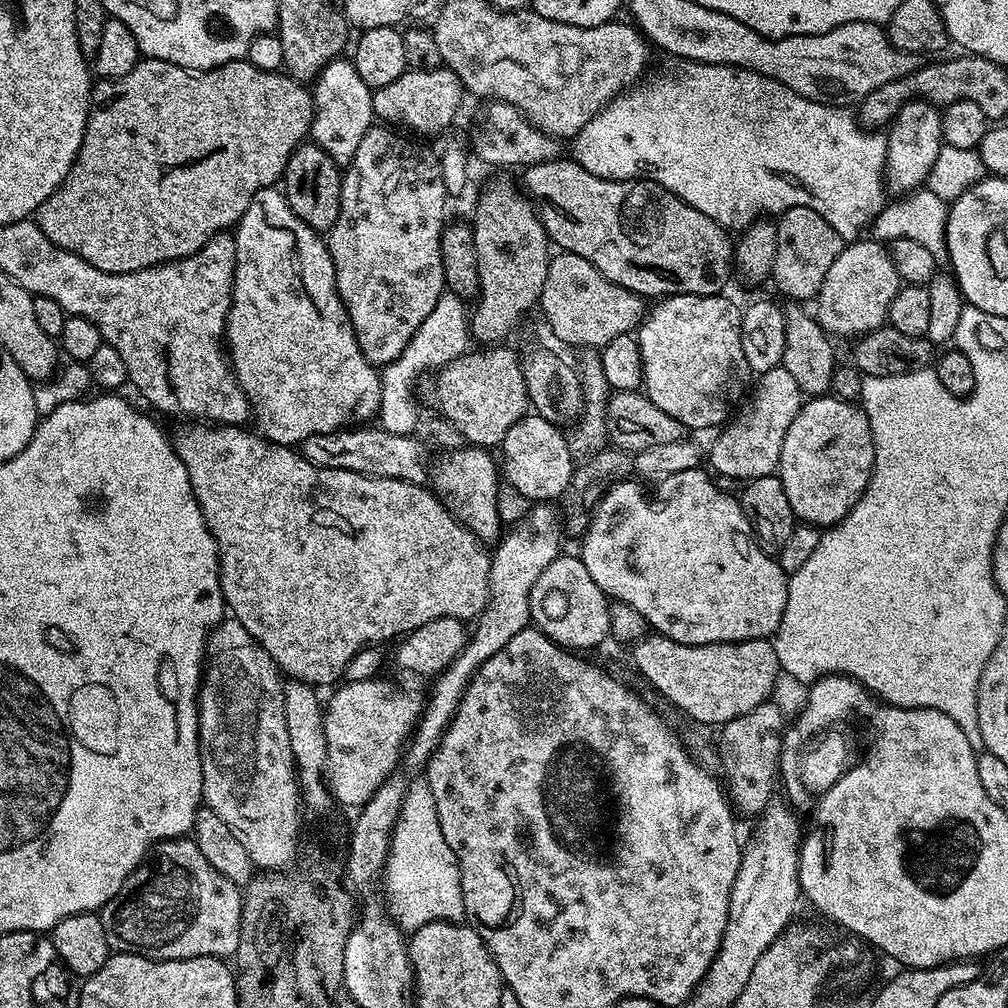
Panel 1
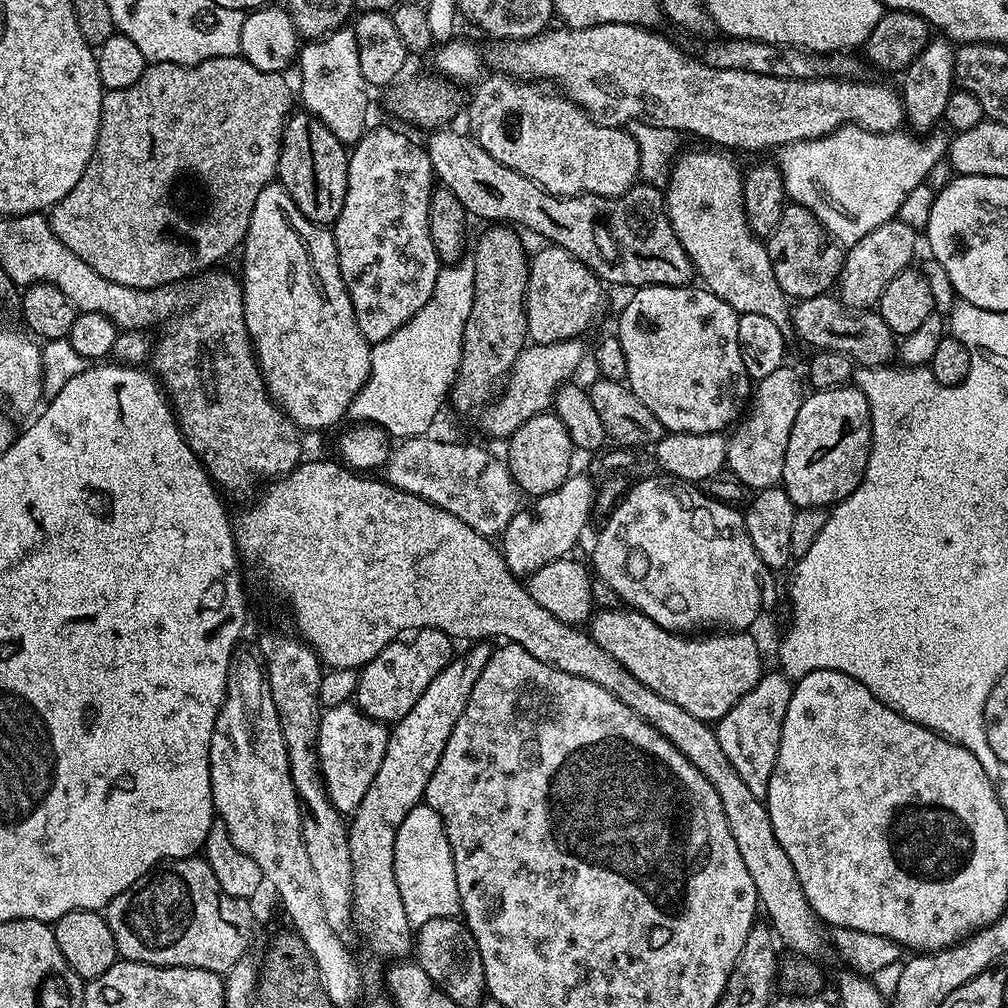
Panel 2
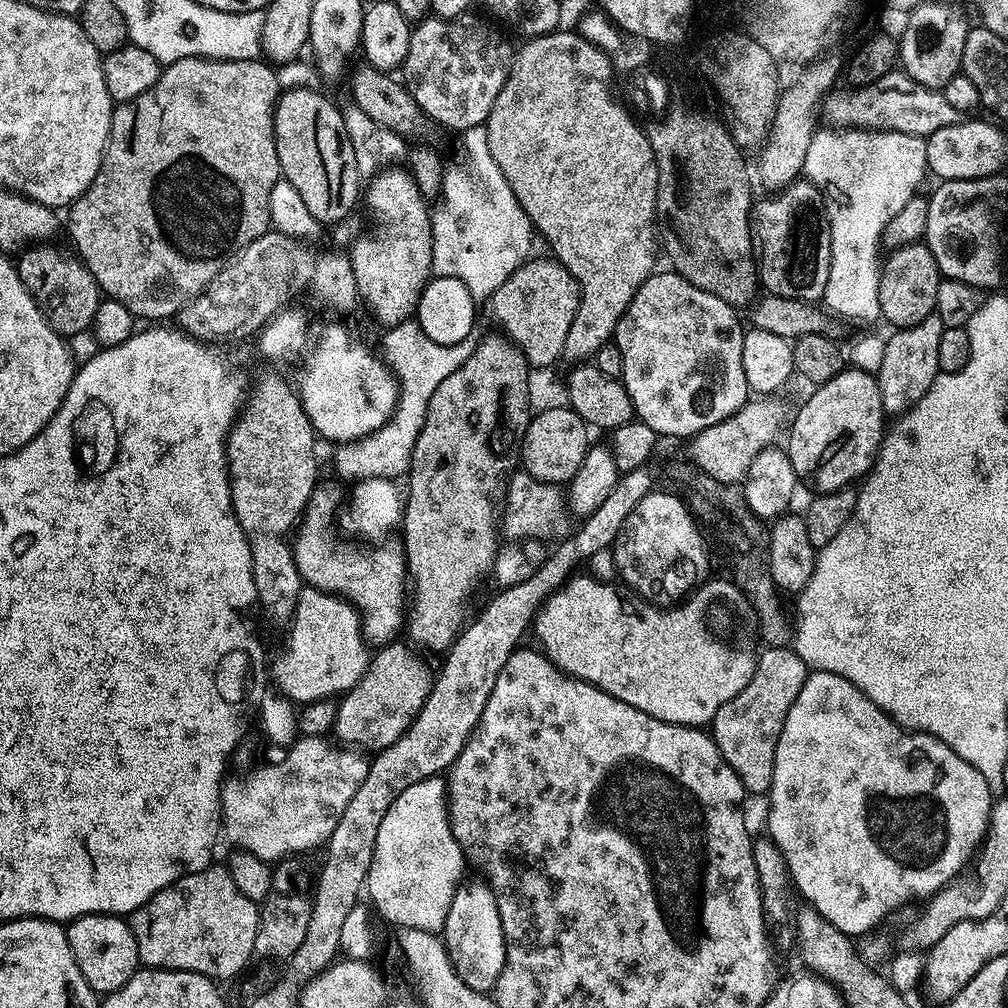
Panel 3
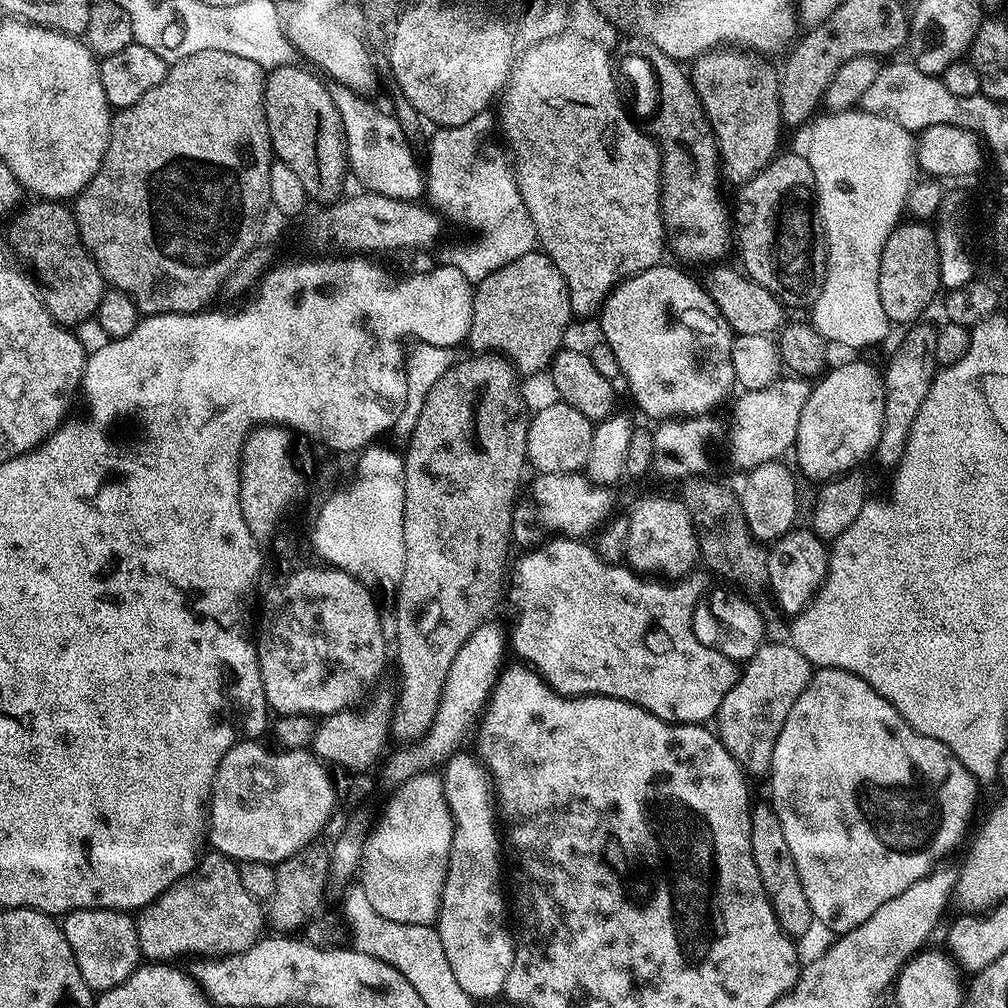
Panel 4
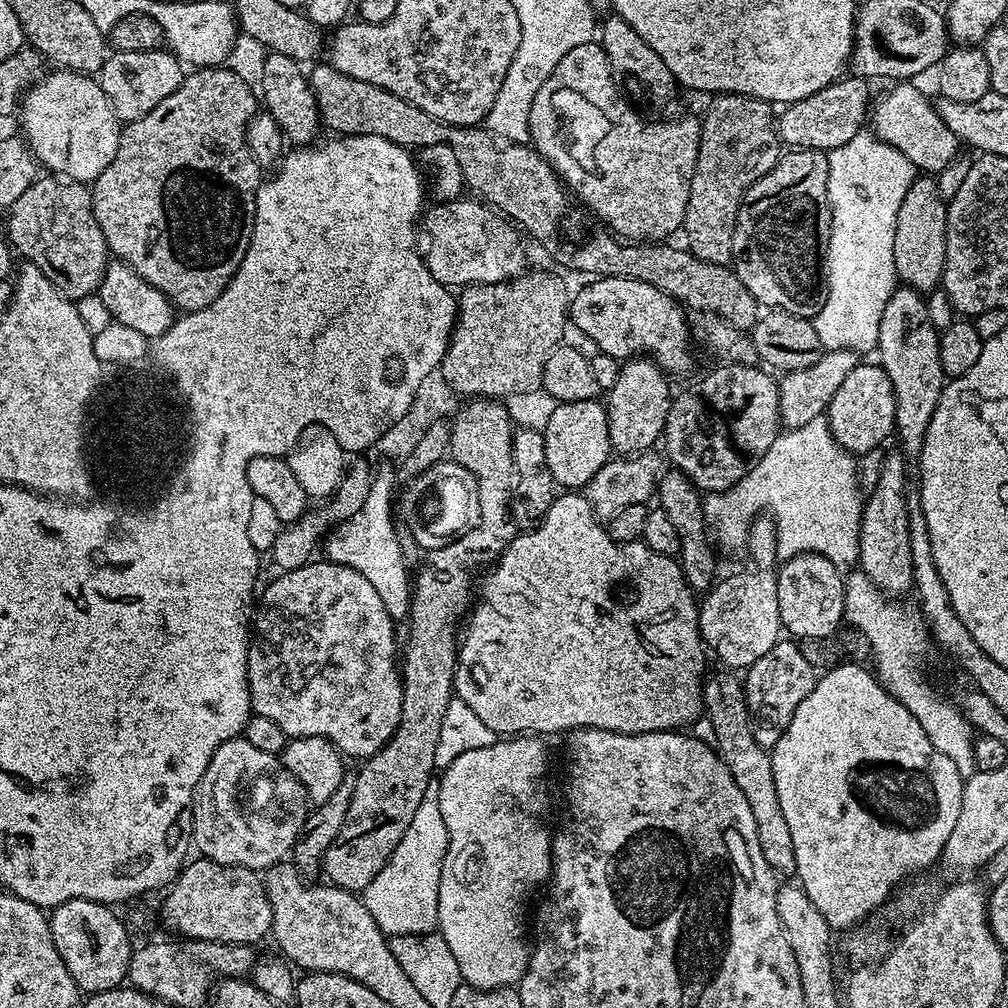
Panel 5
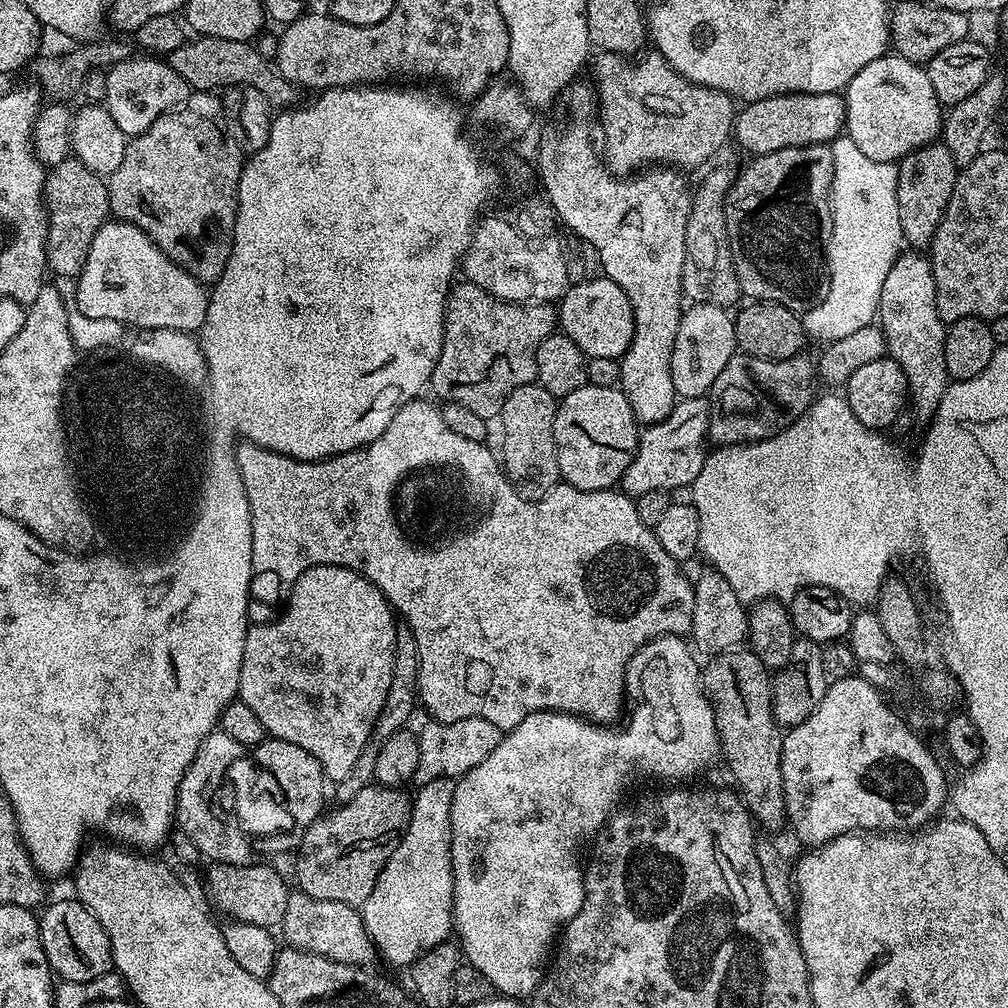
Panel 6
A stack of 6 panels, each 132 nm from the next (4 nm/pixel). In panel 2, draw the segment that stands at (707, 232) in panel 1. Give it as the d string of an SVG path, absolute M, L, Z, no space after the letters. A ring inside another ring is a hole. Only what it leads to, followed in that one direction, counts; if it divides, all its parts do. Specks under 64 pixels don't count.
M446 130L433 131L432 137L426 143L426 151L435 179L443 187L451 190L454 198L462 202L469 217L480 220L492 220L488 222L507 222L512 226L525 224L532 232L545 236L549 245L557 248L565 248L571 256L576 256L581 262L588 265L601 281L609 280L612 284L629 284L629 289L647 288L649 284L665 284L671 288L688 286L693 283L694 273L692 263L682 250L682 242L674 234L674 230L668 221L668 214L664 206L663 191L655 183L637 182L624 193L612 199L602 196L585 194L582 196L552 196L545 192L539 184L502 166L482 146L472 139L471 135L460 132L444 132ZM596 212L604 212L604 221L599 224L596 221Z

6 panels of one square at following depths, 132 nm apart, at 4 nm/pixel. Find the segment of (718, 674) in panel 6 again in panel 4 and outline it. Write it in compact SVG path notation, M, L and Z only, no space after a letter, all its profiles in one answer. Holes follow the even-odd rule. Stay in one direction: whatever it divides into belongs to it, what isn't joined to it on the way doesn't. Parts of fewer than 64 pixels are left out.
M753 803L750 818L750 846L756 859L758 872L762 874L763 885L771 898L772 908L784 932L793 938L801 938L815 923L815 916L806 899L802 880L798 878L798 866L794 866L794 854L790 854L790 845L782 831L782 822L771 803Z

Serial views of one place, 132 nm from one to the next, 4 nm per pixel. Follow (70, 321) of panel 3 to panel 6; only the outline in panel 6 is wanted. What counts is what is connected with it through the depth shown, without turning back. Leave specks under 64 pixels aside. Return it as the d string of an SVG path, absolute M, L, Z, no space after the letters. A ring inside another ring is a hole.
M69 158L51 165L44 177L44 206L48 210L48 266L60 276L75 278L79 276L86 262L86 254L90 254L90 242L94 242L94 234L106 223L110 216L108 207L107 183L96 173L90 171L80 160Z

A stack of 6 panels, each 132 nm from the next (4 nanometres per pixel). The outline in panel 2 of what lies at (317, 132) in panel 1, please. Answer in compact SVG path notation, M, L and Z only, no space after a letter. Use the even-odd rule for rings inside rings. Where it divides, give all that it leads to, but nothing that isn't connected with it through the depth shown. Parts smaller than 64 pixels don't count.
M355 27L335 28L325 36L309 39L299 49L298 66L299 64L298 96L299 99L300 96L304 99L303 107L317 116L344 145L355 145L366 131L364 119L368 116L370 92L370 85L362 78L362 66L358 66Z

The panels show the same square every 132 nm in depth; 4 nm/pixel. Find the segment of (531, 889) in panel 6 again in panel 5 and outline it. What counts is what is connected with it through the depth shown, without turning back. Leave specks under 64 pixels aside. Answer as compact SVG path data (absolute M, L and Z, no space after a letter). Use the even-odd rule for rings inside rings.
M520 734L515 738L500 738L495 744L478 750L469 750L455 758L448 767L443 769L444 777L438 780L438 806L442 810L442 822L446 822L448 845L446 858L442 862L442 874L438 882L438 934L450 946L450 954L454 954L454 962L458 962L460 979L463 983L475 988L506 988L519 985L528 969L530 955L529 941L524 941L524 903L528 900L528 891L532 884L543 885L552 875L552 841L550 832L544 829L540 815L544 812L544 775L548 772L548 756L544 753L544 744L540 738L528 734Z

